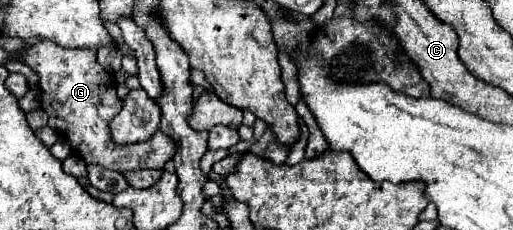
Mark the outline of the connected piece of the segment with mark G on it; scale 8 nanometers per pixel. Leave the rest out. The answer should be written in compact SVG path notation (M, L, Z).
M51 40L37 44L25 44L21 50L21 62L39 74L41 108L49 114L49 126L61 132L75 154L87 164L99 164L109 170L129 172L139 168L163 170L165 162L175 156L175 142L157 130L147 142L119 146L111 140L109 122L121 110L123 100L117 96L117 84L99 62L93 48L63 48Z

